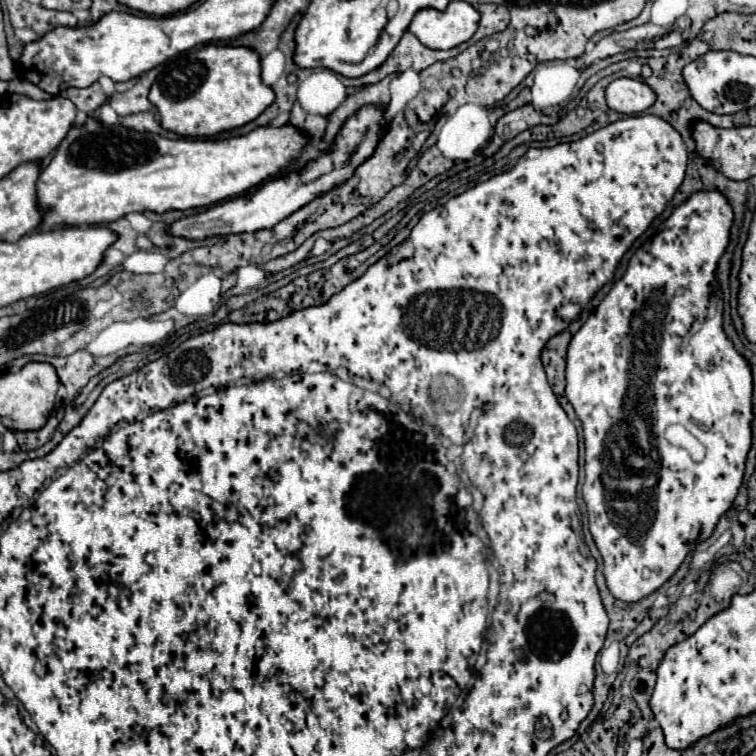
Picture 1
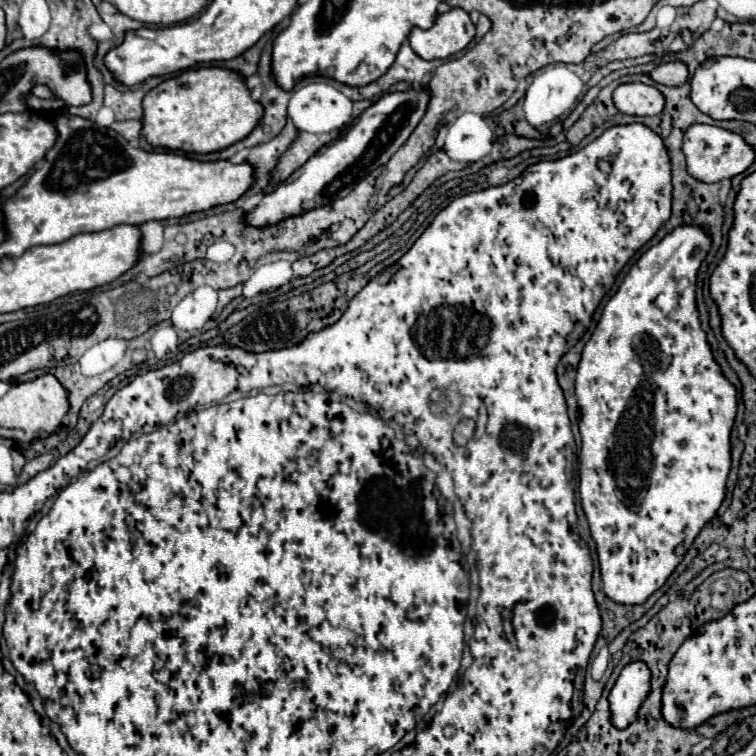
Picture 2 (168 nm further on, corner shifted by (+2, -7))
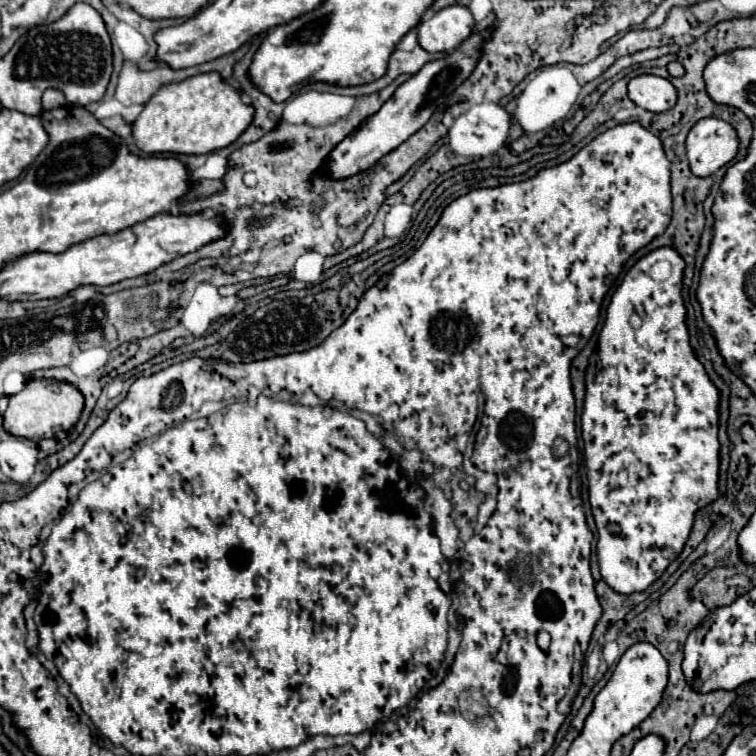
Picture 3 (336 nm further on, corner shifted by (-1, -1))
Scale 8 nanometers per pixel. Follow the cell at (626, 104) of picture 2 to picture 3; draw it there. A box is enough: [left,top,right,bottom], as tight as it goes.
[629,74,677,112]

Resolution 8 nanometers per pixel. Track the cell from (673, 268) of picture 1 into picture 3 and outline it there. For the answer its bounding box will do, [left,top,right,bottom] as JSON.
[581,246,719,594]

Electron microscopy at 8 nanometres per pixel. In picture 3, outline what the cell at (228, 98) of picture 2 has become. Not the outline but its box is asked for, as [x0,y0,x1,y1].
[133,72,253,154]

